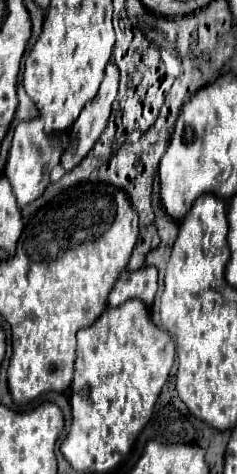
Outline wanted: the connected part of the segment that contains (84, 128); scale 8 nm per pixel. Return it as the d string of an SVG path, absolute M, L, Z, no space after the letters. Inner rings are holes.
M110 62L106 66L106 74L98 94L94 96L94 100L90 100L90 104L86 104L86 108L80 112L78 120L72 126L70 148L62 156L62 166L66 172L72 170L100 138L100 132L106 128L116 94L118 94L118 68L114 68L114 62Z

